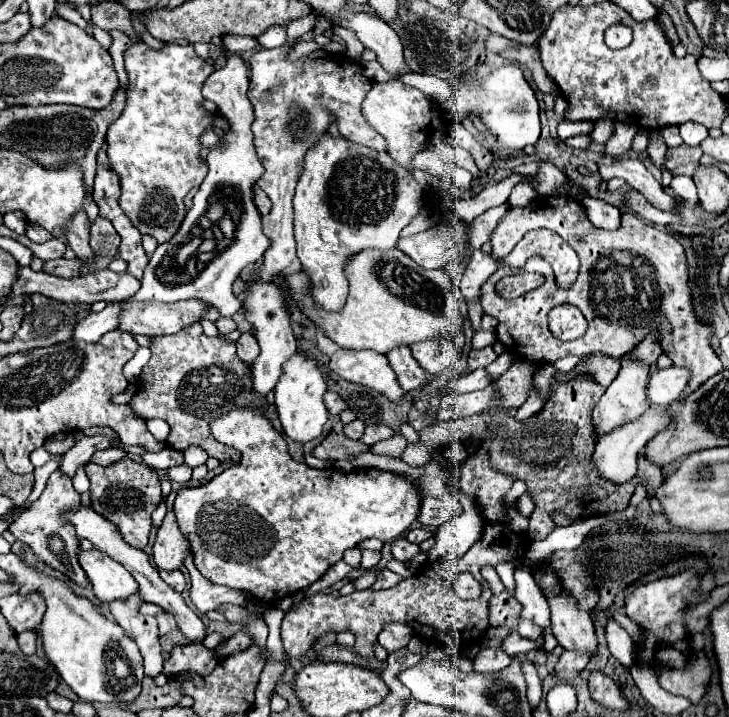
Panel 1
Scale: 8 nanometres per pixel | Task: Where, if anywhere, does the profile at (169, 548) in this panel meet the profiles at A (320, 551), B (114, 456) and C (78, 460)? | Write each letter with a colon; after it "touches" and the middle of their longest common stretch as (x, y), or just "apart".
A: touches (177, 523)
B: apart
C: apart

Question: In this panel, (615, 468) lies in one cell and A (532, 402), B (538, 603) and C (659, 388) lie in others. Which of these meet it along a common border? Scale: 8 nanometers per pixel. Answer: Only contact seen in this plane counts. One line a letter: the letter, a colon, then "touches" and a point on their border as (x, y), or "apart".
A: apart
B: apart
C: touches (659, 406)

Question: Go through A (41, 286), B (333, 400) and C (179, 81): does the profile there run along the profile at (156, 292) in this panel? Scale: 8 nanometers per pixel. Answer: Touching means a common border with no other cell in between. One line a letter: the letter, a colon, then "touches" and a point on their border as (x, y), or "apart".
A: touches (137, 291)
B: apart
C: touches (175, 231)

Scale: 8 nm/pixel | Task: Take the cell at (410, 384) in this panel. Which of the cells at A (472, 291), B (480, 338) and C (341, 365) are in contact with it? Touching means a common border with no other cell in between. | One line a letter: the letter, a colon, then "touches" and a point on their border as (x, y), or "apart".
A: apart
B: apart
C: touches (395, 374)

